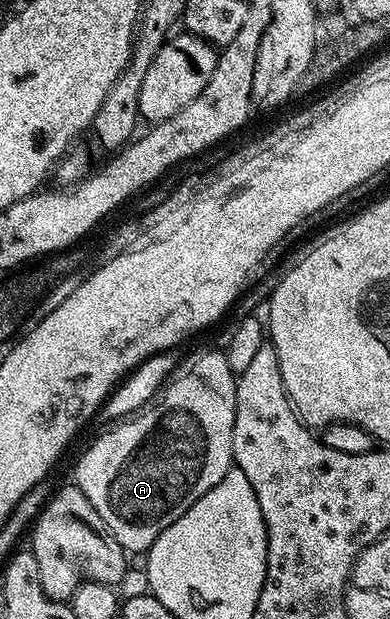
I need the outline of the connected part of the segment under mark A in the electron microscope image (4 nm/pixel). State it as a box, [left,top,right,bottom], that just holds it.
[75,349,237,551]

